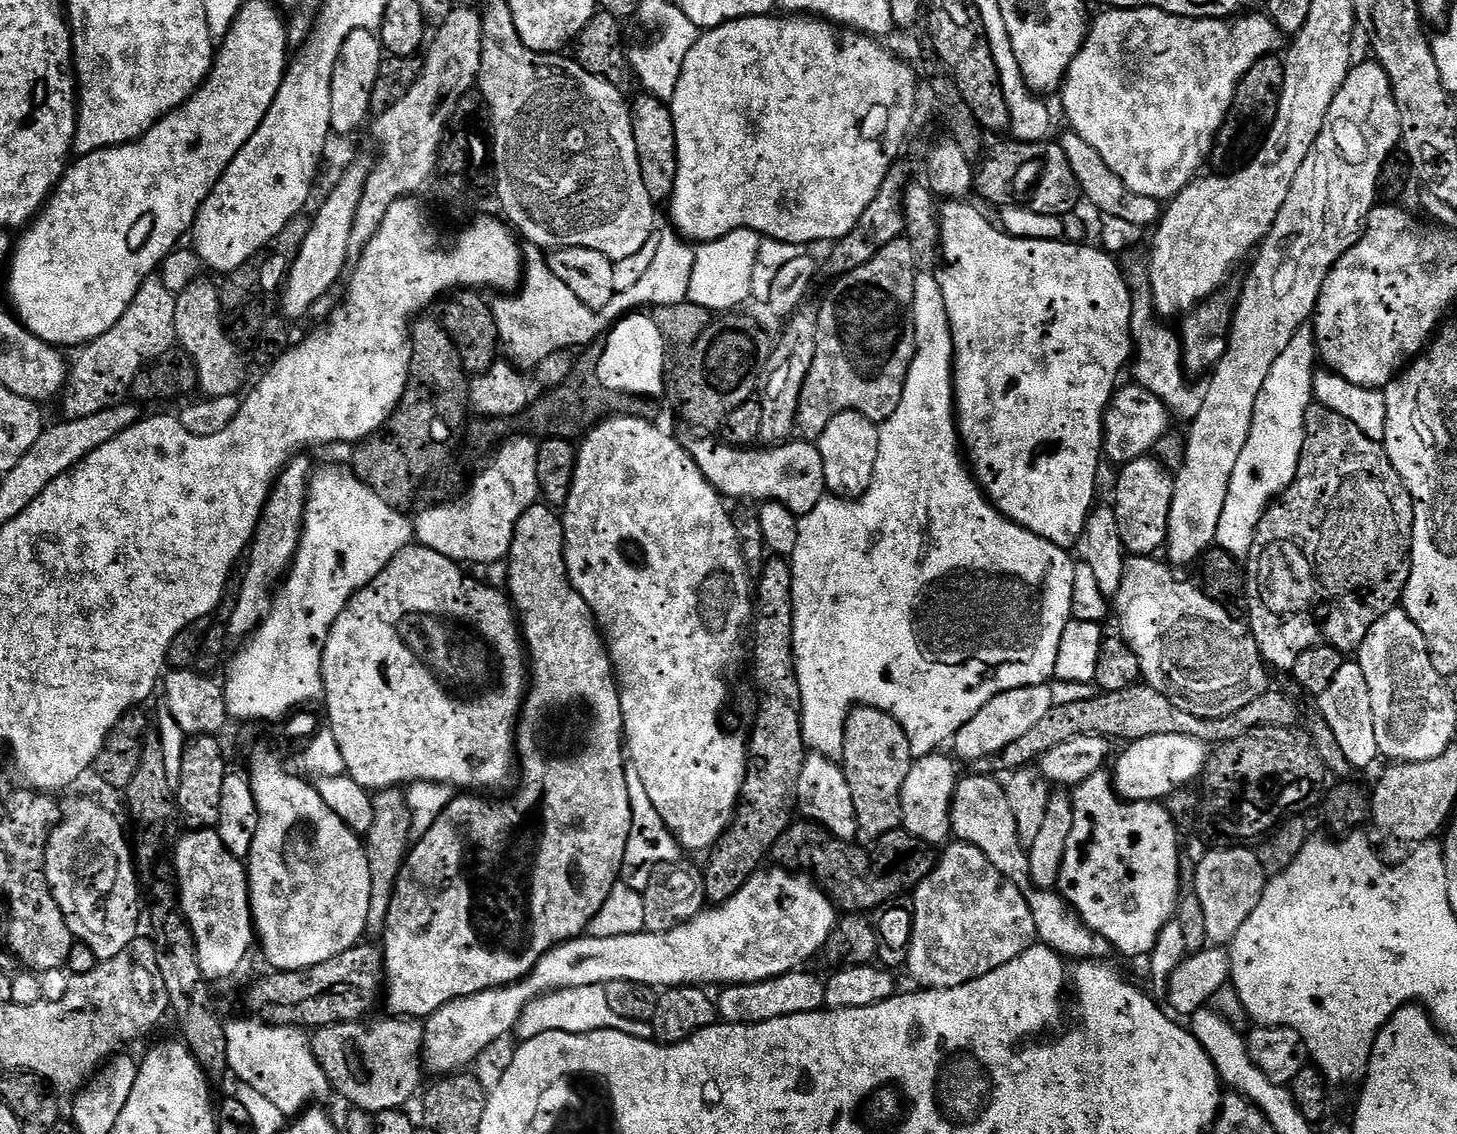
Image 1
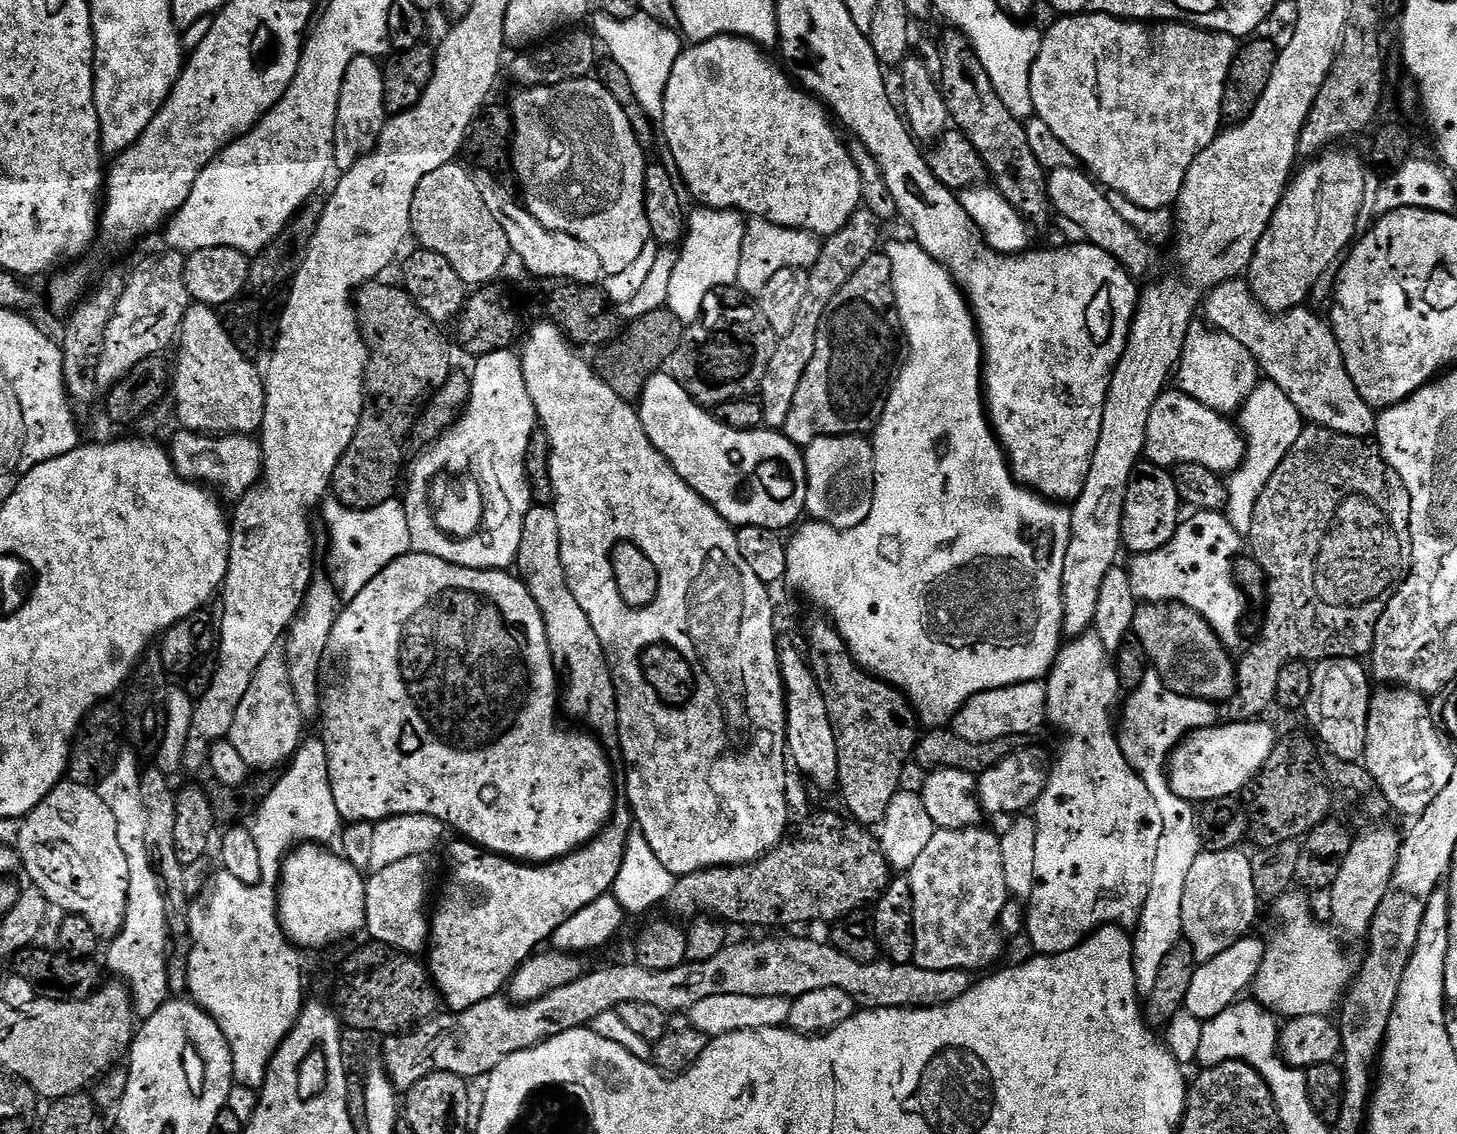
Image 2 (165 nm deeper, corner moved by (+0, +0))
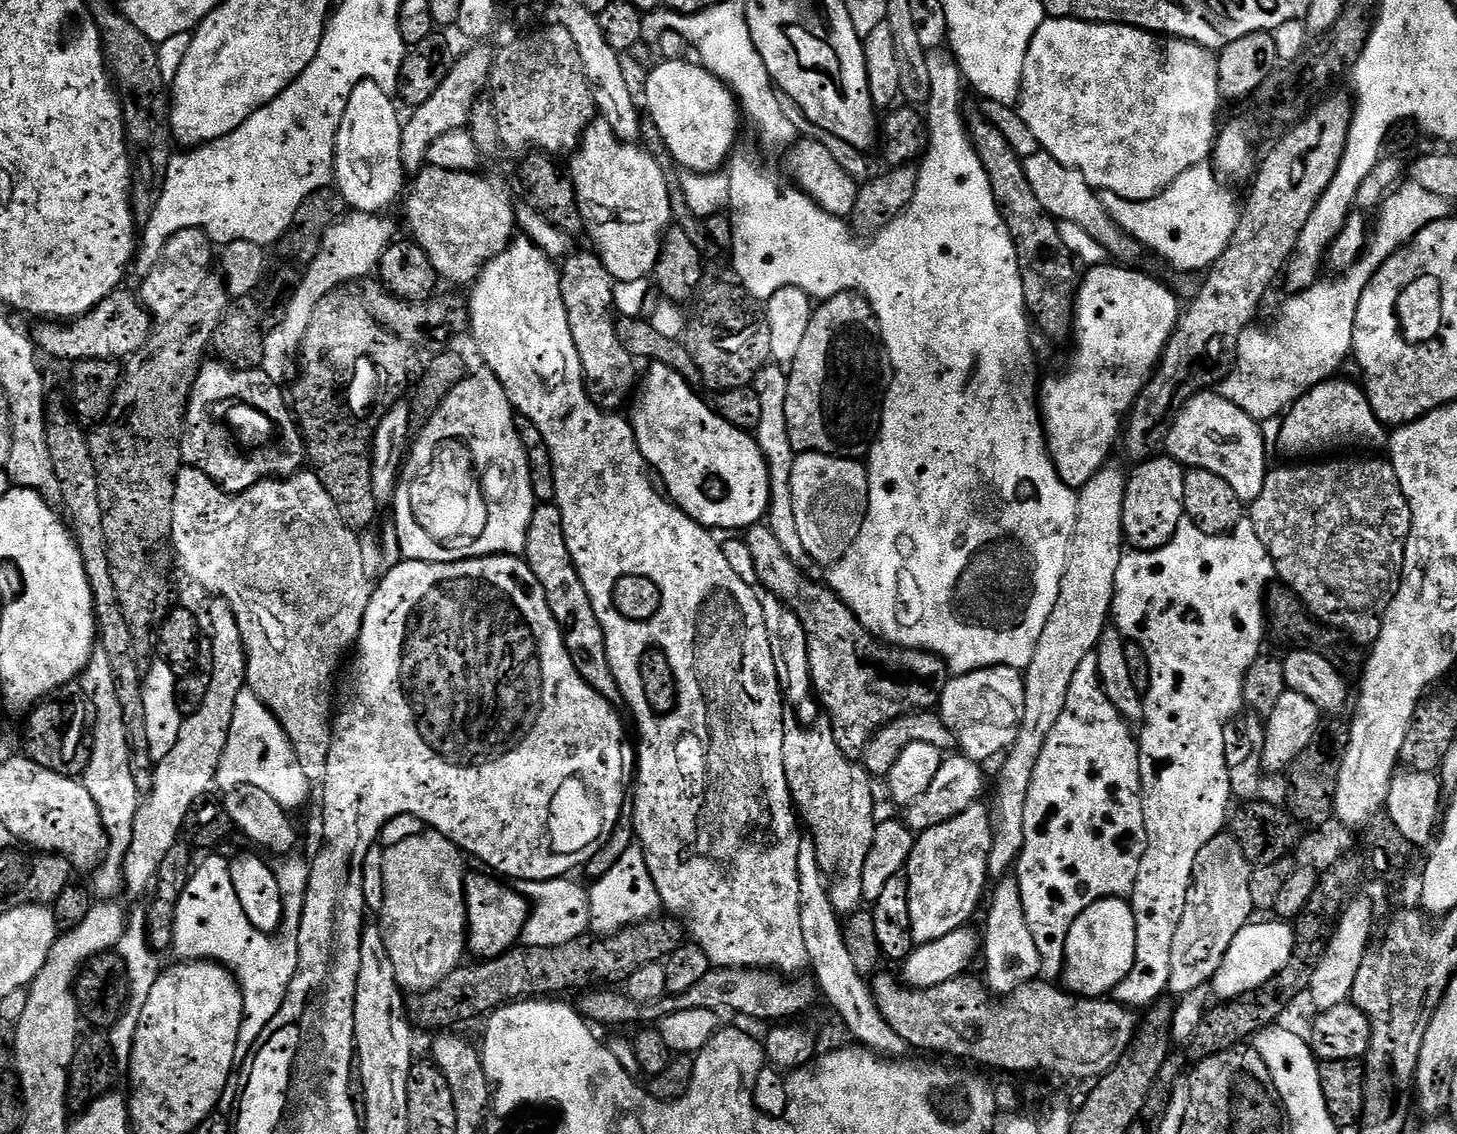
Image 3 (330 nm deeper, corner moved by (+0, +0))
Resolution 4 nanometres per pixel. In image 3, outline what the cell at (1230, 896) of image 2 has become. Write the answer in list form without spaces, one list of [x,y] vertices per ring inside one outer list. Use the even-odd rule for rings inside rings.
[[[1230,834],[1215,836],[1206,846],[1202,846],[1202,854],[1198,854],[1198,862],[1194,862],[1192,884],[1186,894],[1186,910],[1182,910],[1182,918],[1178,922],[1178,930],[1174,934],[1174,950],[1170,950],[1170,982],[1168,992],[1176,996],[1188,996],[1200,987],[1207,985],[1215,977],[1215,972],[1226,957],[1230,944],[1238,932],[1248,925],[1254,916],[1250,902],[1250,878],[1252,865],[1246,854],[1242,854],[1242,846]]]

